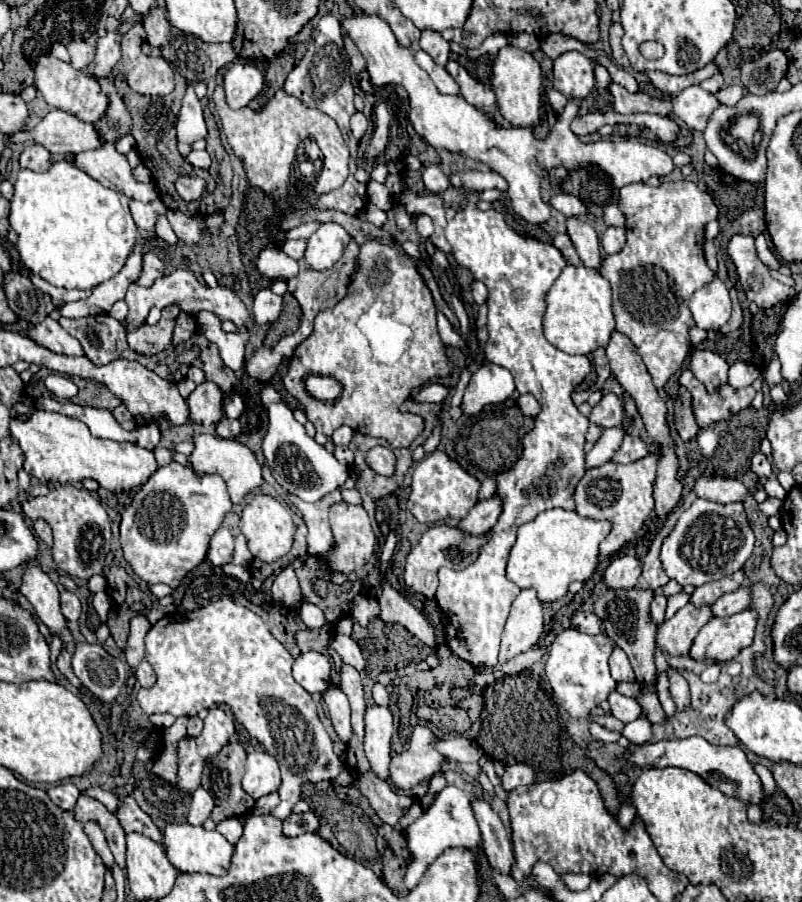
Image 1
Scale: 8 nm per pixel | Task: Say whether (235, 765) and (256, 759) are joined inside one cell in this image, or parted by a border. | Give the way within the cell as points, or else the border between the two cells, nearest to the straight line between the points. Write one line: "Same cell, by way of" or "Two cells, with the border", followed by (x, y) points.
Two cells, with the border (248, 750), (246, 753), (246, 772), (242, 779), (242, 787), (256, 801)

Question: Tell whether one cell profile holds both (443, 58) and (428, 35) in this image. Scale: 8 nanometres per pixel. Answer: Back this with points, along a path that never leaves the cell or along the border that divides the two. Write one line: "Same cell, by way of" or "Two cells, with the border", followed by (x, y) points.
Same cell, by way of (444, 54)

